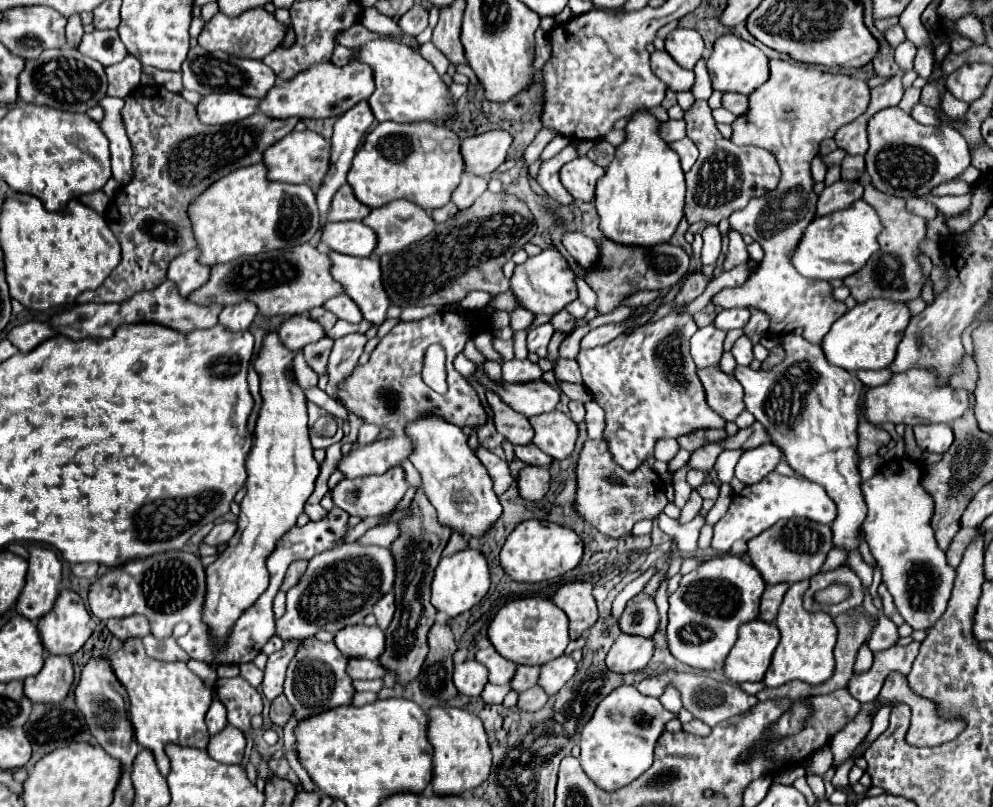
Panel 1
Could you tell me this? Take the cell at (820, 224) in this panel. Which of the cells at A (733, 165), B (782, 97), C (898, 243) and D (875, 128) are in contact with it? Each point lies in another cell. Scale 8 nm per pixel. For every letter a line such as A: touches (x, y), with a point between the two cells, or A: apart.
A: apart
B: touches (792, 255)
C: touches (877, 237)
D: apart

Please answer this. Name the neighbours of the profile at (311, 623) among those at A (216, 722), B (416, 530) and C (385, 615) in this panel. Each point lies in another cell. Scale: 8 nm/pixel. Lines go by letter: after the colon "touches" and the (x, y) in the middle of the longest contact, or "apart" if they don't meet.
A: apart
B: touches (394, 567)
C: touches (379, 599)

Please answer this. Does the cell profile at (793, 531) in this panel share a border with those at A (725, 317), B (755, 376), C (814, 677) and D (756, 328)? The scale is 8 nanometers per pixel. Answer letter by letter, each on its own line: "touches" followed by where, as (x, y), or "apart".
A: apart
B: touches (832, 535)
C: touches (800, 581)
D: apart

